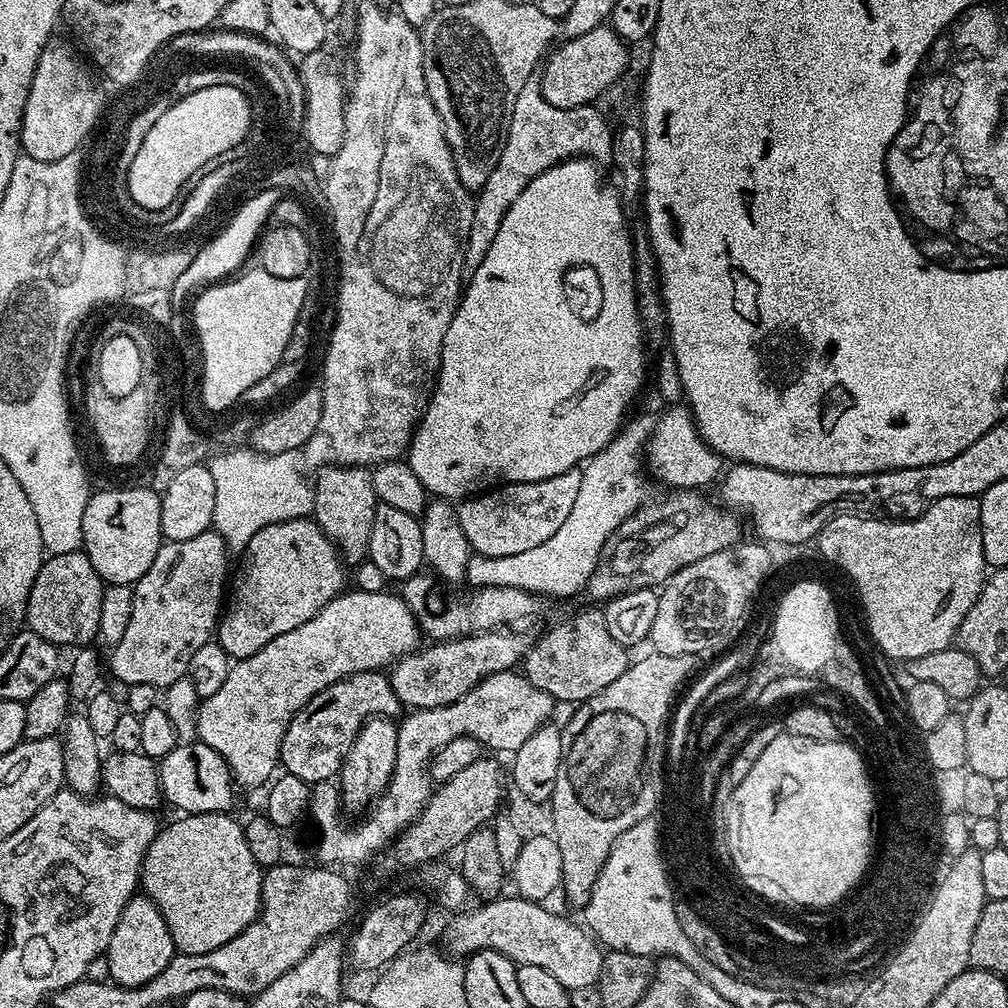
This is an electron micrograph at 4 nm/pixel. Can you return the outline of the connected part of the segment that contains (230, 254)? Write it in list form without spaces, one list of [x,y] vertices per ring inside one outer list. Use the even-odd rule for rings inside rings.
[[[272,192],[260,196],[259,199],[252,200],[250,204],[244,207],[240,215],[236,216],[235,223],[232,223],[232,227],[228,228],[227,232],[224,232],[224,235],[220,236],[220,239],[209,245],[204,244],[203,247],[201,247],[201,252],[198,254],[196,252],[195,255],[191,257],[192,260],[189,268],[178,278],[173,288],[173,305],[180,306],[180,304],[187,302],[188,295],[190,295],[190,300],[193,294],[199,293],[205,286],[211,286],[223,281],[225,278],[231,277],[233,273],[241,267],[239,264],[247,258],[248,251],[250,251],[251,248],[253,251],[258,237],[265,231],[272,212],[276,208],[276,204],[280,201],[277,195]]]

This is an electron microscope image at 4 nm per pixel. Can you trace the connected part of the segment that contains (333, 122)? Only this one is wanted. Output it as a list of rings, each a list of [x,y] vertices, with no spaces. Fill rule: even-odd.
[[[322,47],[299,57],[298,88],[305,96],[303,137],[307,147],[315,154],[335,158],[338,150],[342,150],[346,134],[346,84],[335,54],[328,51],[327,47]]]

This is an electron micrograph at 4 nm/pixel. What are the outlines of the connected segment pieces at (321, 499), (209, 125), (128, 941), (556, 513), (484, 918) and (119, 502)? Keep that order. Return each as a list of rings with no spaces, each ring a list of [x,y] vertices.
[[[329,466],[315,473],[315,510],[313,519],[336,544],[341,555],[354,564],[365,559],[379,500],[374,490],[372,473],[368,468]]]
[[[206,86],[200,88],[198,94],[182,99],[151,126],[128,168],[129,194],[134,202],[148,214],[170,207],[176,195],[183,190],[184,183],[195,172],[203,173],[209,165],[227,157],[232,152],[231,148],[238,147],[247,138],[252,120],[252,101],[234,86]]]
[[[137,894],[130,898],[130,902],[126,902],[122,918],[118,918],[118,926],[114,926],[114,934],[110,938],[106,955],[111,979],[127,988],[137,988],[150,982],[150,978],[166,970],[172,957],[177,955],[174,938],[170,936],[170,930],[158,906],[154,906],[149,896]]]
[[[579,467],[554,478],[542,478],[542,482],[502,484],[459,501],[456,508],[458,522],[475,555],[506,558],[510,554],[522,554],[522,550],[530,550],[562,530],[562,522],[570,518],[580,487],[582,471]]]
[[[517,894],[508,895],[481,903],[481,908],[461,910],[451,917],[452,921],[444,928],[444,944],[453,957],[467,958],[473,952],[498,950],[517,966],[525,964],[547,970],[569,990],[599,985],[606,952],[591,931],[544,908],[548,906],[543,903],[525,900]]]
[[[112,486],[104,496],[93,491],[82,515],[81,532],[82,551],[93,563],[94,570],[105,585],[135,585],[142,574],[150,570],[150,562],[154,562],[154,554],[158,554],[162,543],[160,500],[152,500],[149,488]]]

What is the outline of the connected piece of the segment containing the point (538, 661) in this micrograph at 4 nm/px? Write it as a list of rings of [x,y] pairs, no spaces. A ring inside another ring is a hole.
[[[596,610],[580,612],[577,616],[568,616],[558,621],[541,640],[539,637],[528,649],[522,661],[522,672],[534,686],[538,686],[538,690],[550,694],[553,701],[583,702],[606,690],[610,682],[622,678],[629,663],[629,649],[614,642],[610,630],[606,630],[603,611]]]

